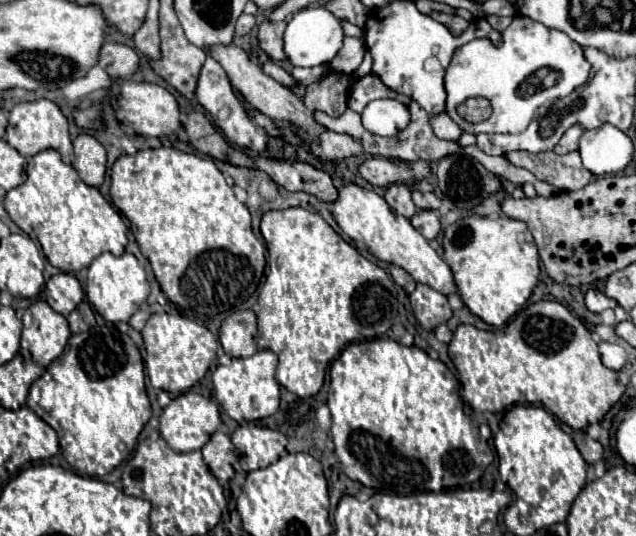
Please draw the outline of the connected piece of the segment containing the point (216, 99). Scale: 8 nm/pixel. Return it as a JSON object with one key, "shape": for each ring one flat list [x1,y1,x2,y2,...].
{"shape":[[207,56,205,64,199,72,199,80,197,80,197,88,195,88,195,100,211,114,213,122,221,128,221,132,231,142,235,142,237,146,249,148,249,150,255,150,255,152,263,152,267,148,267,134,249,120,243,104,239,102,239,98,235,96,229,80,227,80,227,74,223,72,223,68,217,60,211,60,211,56]]}

